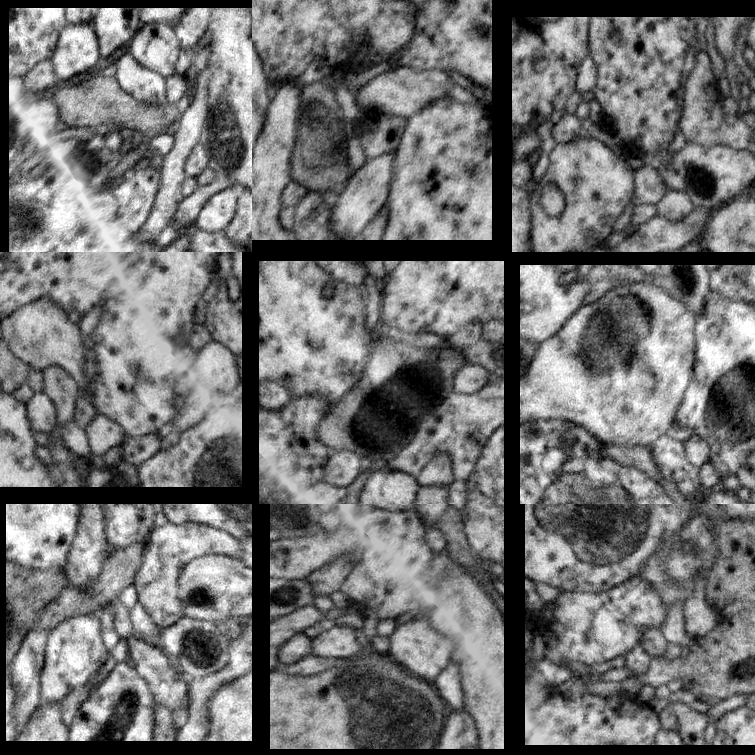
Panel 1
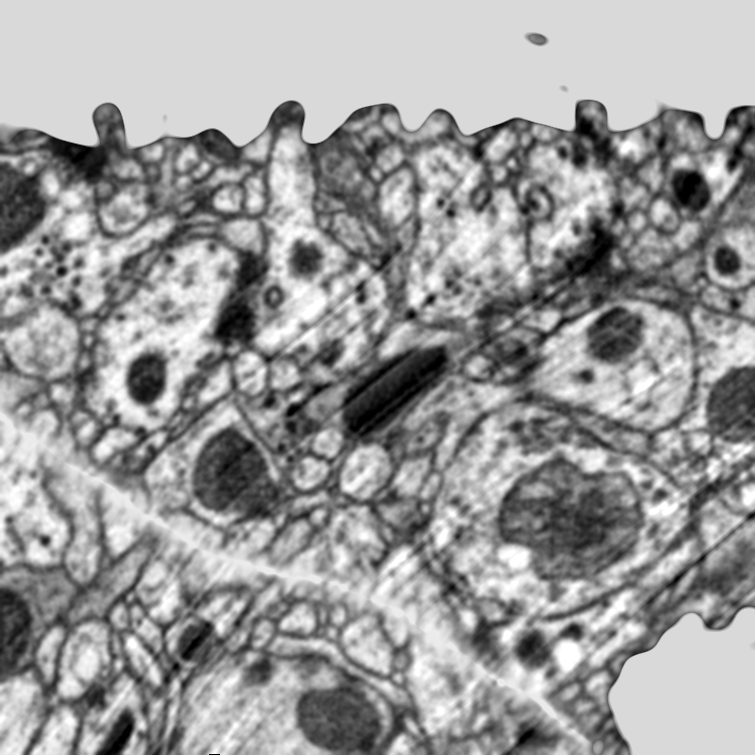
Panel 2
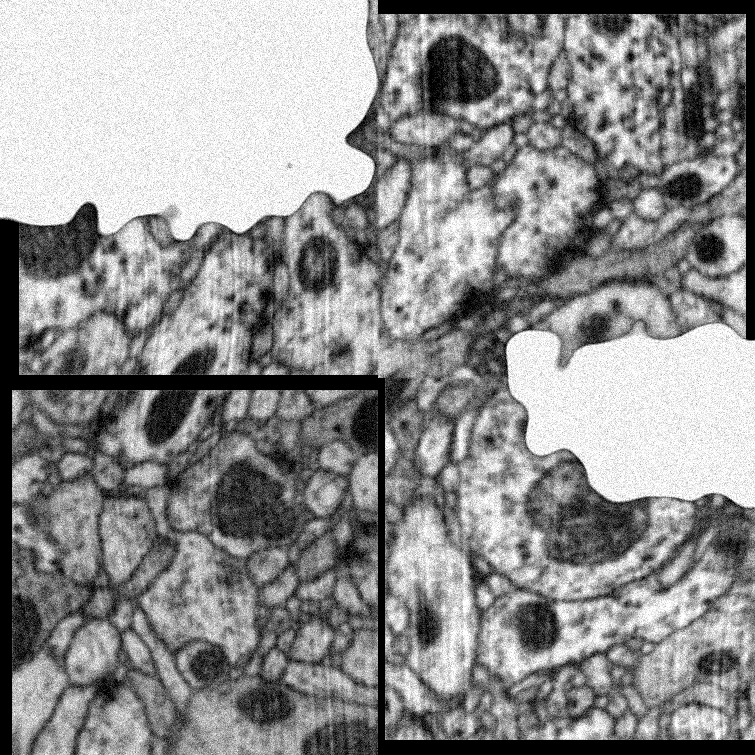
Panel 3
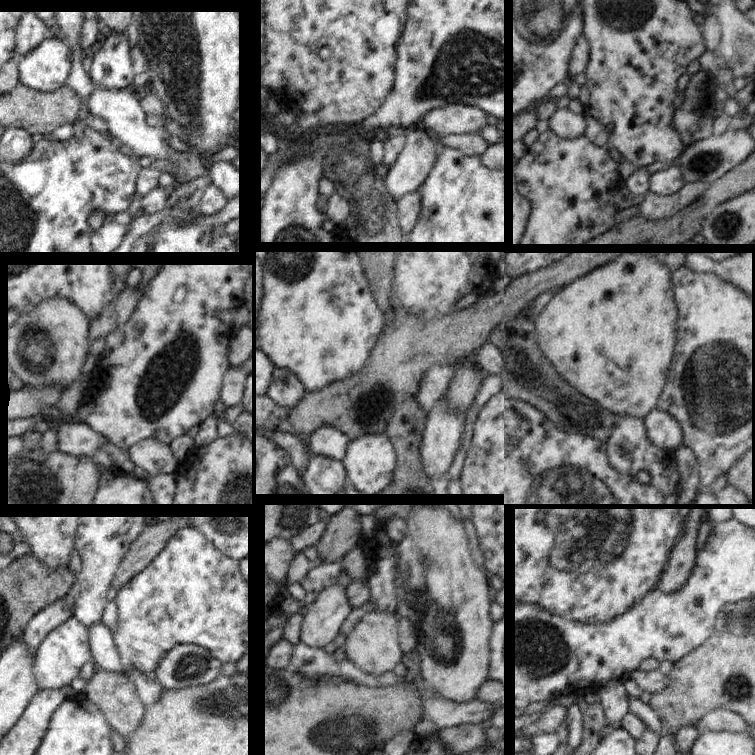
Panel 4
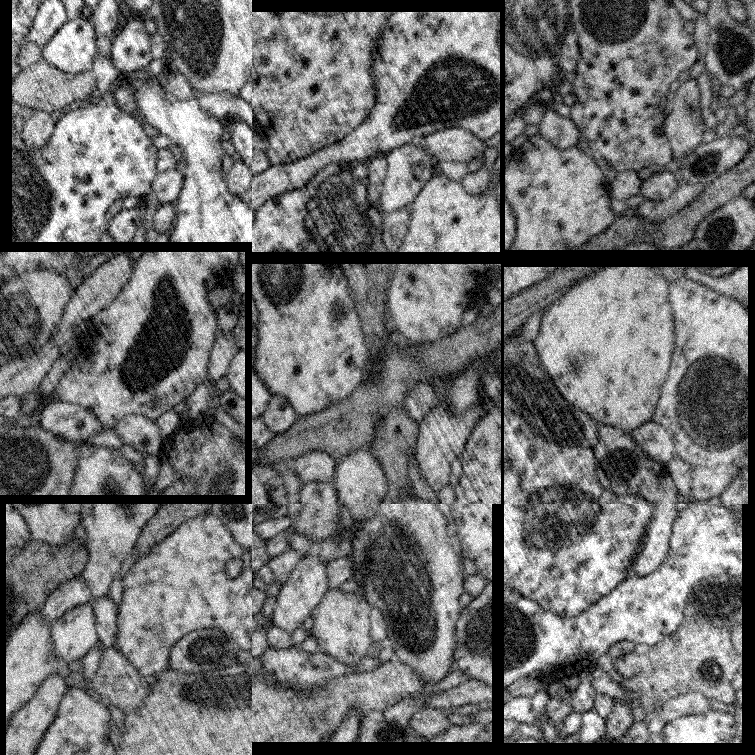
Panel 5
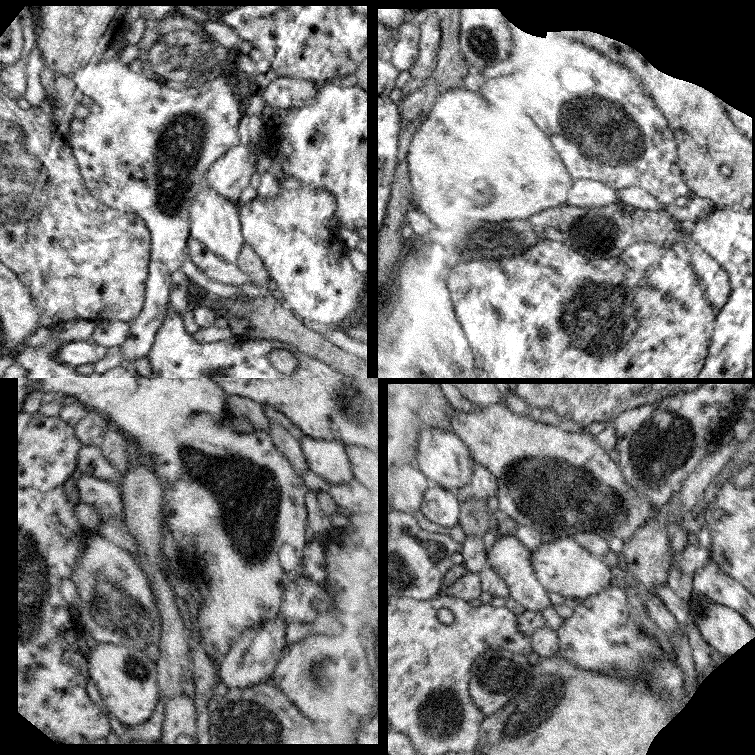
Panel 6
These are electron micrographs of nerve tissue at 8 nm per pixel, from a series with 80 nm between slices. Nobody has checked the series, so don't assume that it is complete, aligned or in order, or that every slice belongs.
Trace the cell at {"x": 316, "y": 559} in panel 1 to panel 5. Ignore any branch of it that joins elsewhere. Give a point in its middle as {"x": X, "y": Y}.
{"x": 253, "y": 551}

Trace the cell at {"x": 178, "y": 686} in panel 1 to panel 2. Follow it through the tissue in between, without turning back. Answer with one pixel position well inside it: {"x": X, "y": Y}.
{"x": 137, "y": 659}

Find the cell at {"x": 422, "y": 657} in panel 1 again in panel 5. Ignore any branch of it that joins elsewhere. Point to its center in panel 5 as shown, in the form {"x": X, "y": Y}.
{"x": 342, "y": 626}

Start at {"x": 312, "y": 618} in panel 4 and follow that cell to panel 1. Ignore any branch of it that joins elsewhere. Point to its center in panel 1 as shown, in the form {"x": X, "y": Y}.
{"x": 339, "y": 643}

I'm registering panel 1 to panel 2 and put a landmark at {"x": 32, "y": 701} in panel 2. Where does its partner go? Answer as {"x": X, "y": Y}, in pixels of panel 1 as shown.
{"x": 16, "y": 692}

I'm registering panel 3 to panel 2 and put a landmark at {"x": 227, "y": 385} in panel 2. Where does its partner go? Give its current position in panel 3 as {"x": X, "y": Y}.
{"x": 243, "y": 409}

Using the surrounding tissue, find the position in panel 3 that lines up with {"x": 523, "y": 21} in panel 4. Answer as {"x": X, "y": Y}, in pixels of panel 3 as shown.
{"x": 503, "y": 27}

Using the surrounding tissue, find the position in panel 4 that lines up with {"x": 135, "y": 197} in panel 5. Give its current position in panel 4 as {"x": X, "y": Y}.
{"x": 111, "y": 219}

